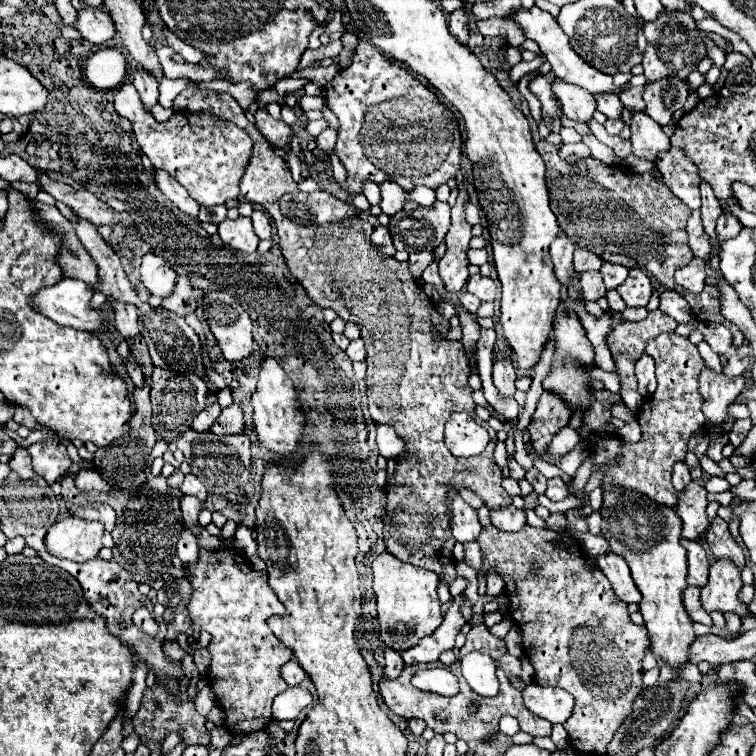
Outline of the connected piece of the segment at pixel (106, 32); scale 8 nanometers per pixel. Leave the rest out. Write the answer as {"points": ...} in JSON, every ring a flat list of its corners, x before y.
{"points":[[83,8,75,28,91,44,105,44,115,36,115,24,111,16,101,8]]}

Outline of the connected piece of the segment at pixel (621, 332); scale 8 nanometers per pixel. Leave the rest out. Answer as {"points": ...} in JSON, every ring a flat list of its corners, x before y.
{"points":[[653,310,647,314,647,318,639,322,621,322,617,324,609,336,607,344,613,354,613,360,619,368,619,380,621,380,621,394,635,394,635,404,641,404,637,398,637,376,635,376,635,362,641,358,647,340,659,336,661,332,675,330,677,322,667,316,661,310]]}

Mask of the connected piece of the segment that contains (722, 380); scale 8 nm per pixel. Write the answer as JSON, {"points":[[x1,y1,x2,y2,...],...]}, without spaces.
{"points":[[705,368,699,380,701,380,701,396,705,398,703,404,705,424,711,428,721,426,723,420,727,418,729,404,743,392,745,378,743,376,731,378,725,374,715,374,709,368]]}

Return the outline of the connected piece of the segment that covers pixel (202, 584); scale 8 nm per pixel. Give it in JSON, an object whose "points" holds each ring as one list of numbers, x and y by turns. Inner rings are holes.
{"points":[[223,548,223,550,199,550,199,558,193,564,185,564,185,578,191,582,193,594,187,604,189,618,193,624,197,624,201,630,207,630,213,640,207,646,213,660,209,668,209,686,213,688,217,702,225,710,225,724,231,732,245,736,257,730,265,730,267,724,273,720,271,704,277,694,287,690,287,682,281,678,281,666,293,658,293,650,283,646,273,632,269,632,267,618,273,614,281,614,285,608,279,604,277,596,273,596,273,590,267,584,267,572,255,570,249,566,245,556,239,550]]}

